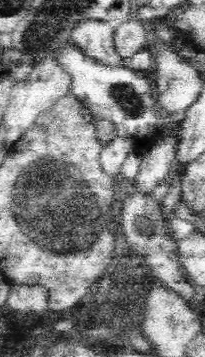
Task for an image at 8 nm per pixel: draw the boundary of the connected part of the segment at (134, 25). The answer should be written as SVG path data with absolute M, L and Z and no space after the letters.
M127 19L114 32L117 53L129 61L135 54L147 50L147 28L137 19Z

